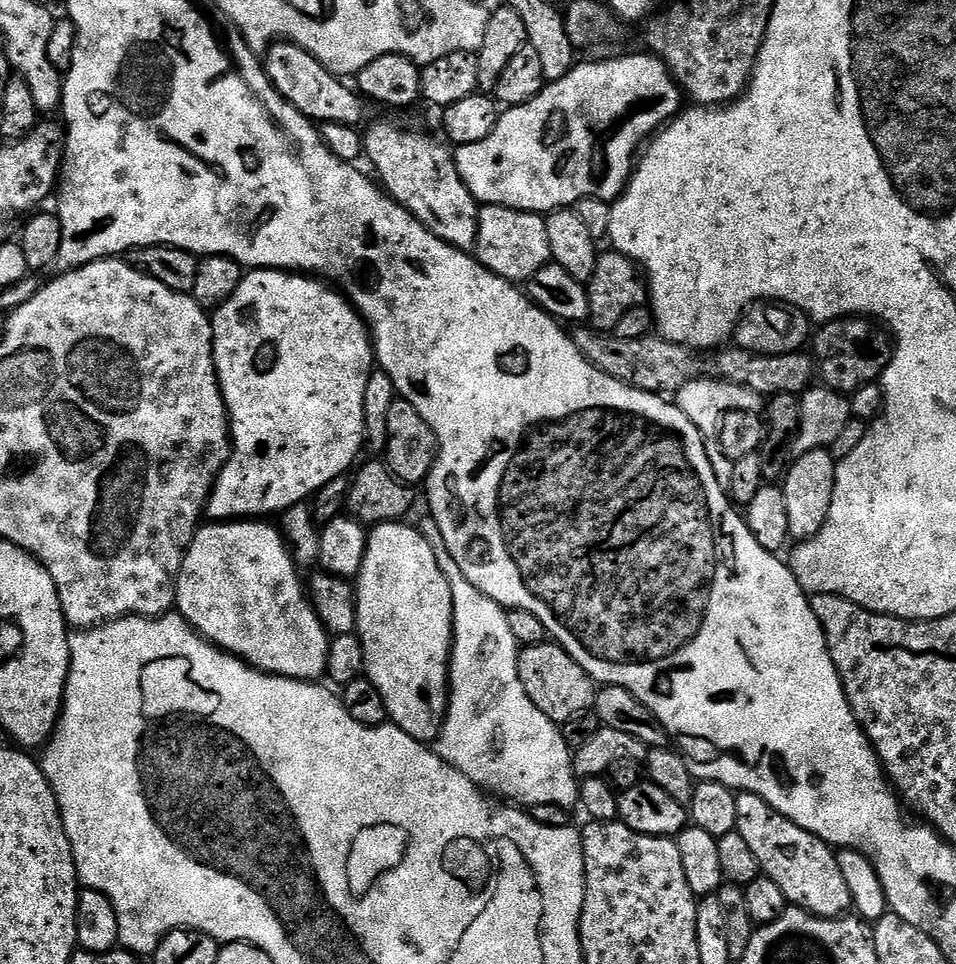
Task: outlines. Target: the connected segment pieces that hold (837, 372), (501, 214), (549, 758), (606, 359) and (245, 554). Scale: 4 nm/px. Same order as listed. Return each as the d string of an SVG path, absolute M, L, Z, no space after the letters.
M841 318L821 323L817 328L820 329L817 332L815 329L810 348L823 387L851 394L860 385L879 381L883 377L884 369L892 361L894 348L889 333L879 323L868 318Z
M493 204L483 205L478 218L474 255L483 268L490 269L494 274L513 282L527 282L552 260L545 217L535 212L519 212Z
M424 514L424 517L418 521L418 527L422 535L426 538L426 542L430 542L430 546L434 550L434 558L438 558L438 566L442 566L442 574L446 574L446 582L450 582L450 590L452 591L452 659L450 661L448 717L444 720L440 736L434 741L434 750L446 763L454 766L462 774L466 774L466 778L470 778L470 782L474 782L477 788L483 790L485 793L491 794L493 797L503 798L513 805L527 806L528 808L536 806L558 806L567 810L571 809L571 804L575 805L580 799L578 777L572 770L572 757L574 752L573 749L568 747L568 743L565 742L563 731L561 731L554 721L546 718L546 714L542 714L542 710L538 710L538 706L534 706L534 702L530 702L530 694L526 694L526 686L522 686L522 678L518 674L520 652L518 651L514 634L510 630L508 612L501 608L498 602L494 602L486 594L482 594L482 590L474 587L466 578L466 574L462 574L462 570L458 570L458 562L454 562L450 550L446 550L446 538L442 538L442 530L438 530L438 522L434 522L431 514Z
M586 326L575 328L578 329L573 330L571 338L586 359L604 373L638 390L657 394L675 394L682 386L686 386L701 375L700 360L696 357L699 355L693 349L687 348L684 344L665 340L659 334L649 334L642 338L618 339L615 335L601 334Z
M245 518L243 520L229 520L227 522L208 522L197 528L196 537L192 540L192 545L188 547L188 553L184 555L182 570L176 579L176 602L175 611L183 616L184 620L192 629L209 640L223 652L230 652L233 656L241 657L244 663L256 669L258 672L266 672L269 676L285 676L291 680L307 680L309 682L319 681L327 673L328 650L330 637L328 631L322 626L318 614L312 609L312 604L308 601L305 581L300 580L301 573L292 560L292 553L287 544L284 543L284 534L279 527L271 528L268 522L260 518Z

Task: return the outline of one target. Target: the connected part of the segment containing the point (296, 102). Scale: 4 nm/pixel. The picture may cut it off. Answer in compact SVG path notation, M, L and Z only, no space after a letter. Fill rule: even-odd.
M277 42L271 44L268 51L263 53L262 67L268 75L268 80L290 106L294 106L306 119L325 124L359 125L364 116L365 101L351 87L347 88L345 81L336 76L318 58L314 58L302 46Z

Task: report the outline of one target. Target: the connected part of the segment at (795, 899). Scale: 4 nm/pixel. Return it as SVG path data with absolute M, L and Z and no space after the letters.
M742 792L737 795L736 801L736 831L746 838L750 850L754 850L754 858L758 858L761 873L778 882L791 907L805 908L815 916L826 918L845 915L852 908L850 890L842 879L842 870L838 870L836 852L829 845L778 814L766 801L758 798L758 794Z

